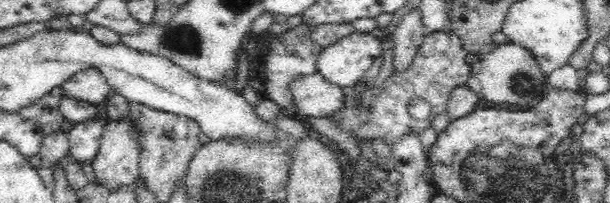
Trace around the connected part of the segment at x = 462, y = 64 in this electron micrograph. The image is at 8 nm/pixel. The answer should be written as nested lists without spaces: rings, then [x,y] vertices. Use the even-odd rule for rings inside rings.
[[[448,26],[433,30],[416,49],[411,63],[406,66],[393,66],[392,72],[382,82],[376,77],[360,82],[360,85],[355,87],[346,87],[342,90],[340,108],[325,117],[360,148],[373,144],[374,140],[381,140],[384,144],[394,147],[402,138],[419,137],[424,130],[431,128],[430,122],[446,110],[452,90],[466,86],[473,58],[464,46],[464,39],[460,38],[455,30]],[[415,96],[430,103],[431,112],[426,119],[414,119],[408,111],[410,99]]]

